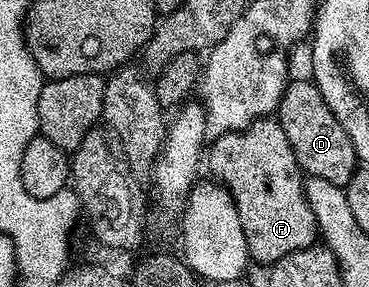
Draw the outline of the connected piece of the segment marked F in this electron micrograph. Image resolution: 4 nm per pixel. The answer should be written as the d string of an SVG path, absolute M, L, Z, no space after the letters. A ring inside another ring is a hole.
M277 118L257 119L249 123L243 131L229 131L217 136L213 142L208 147L208 163L210 159L210 171L214 174L211 176L234 198L250 259L253 262L273 265L280 261L280 257L288 257L288 253L315 246L316 236L319 234L318 224L314 221L312 209L306 204L305 194L300 193L300 168L297 163L290 161L294 154Z

